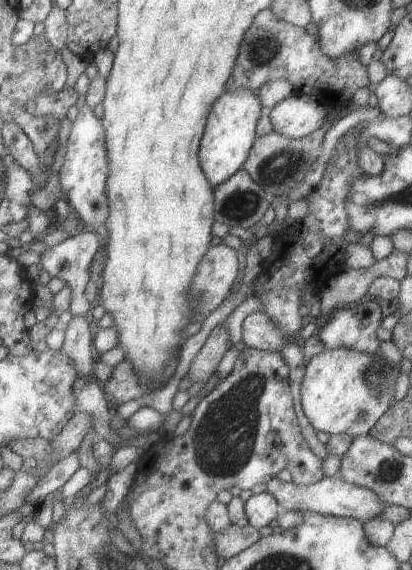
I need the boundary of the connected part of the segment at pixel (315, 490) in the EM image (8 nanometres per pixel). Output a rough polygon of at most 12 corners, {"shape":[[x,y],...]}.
{"shape":[[338,474],[307,486],[265,483],[278,506],[358,519],[381,517],[387,503]]}

